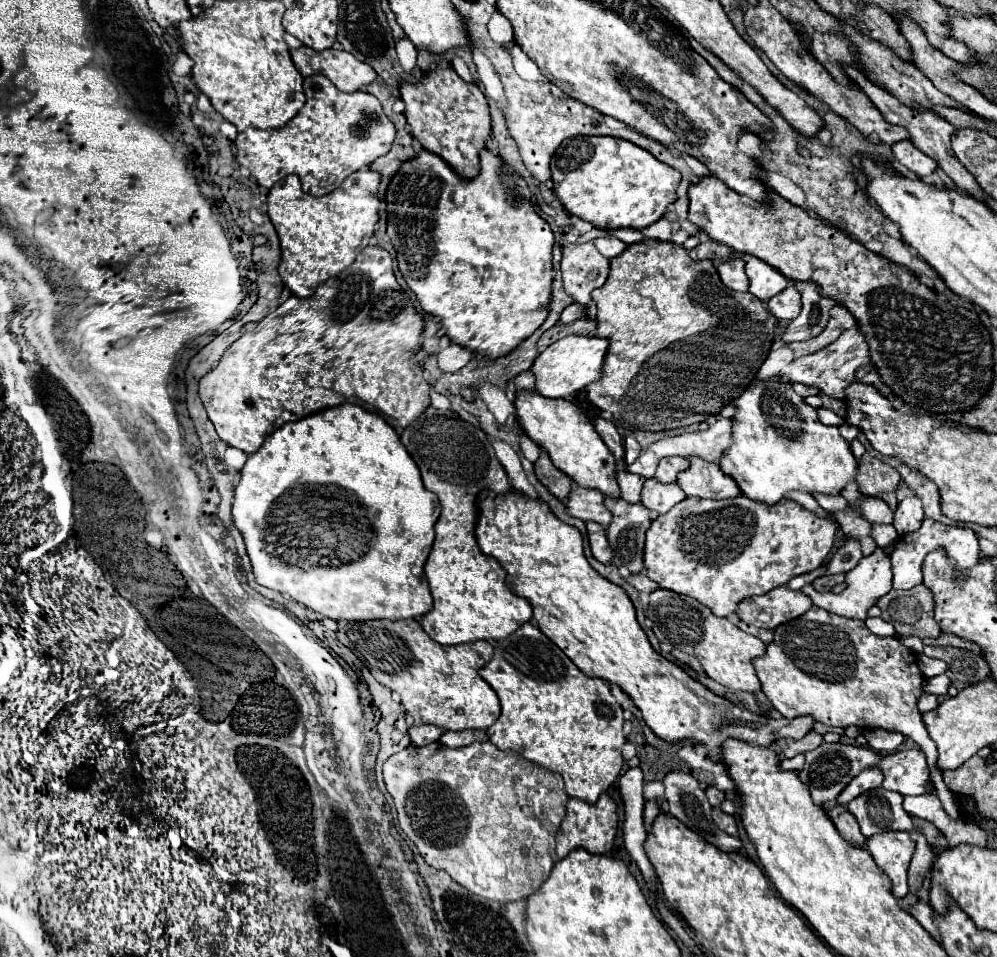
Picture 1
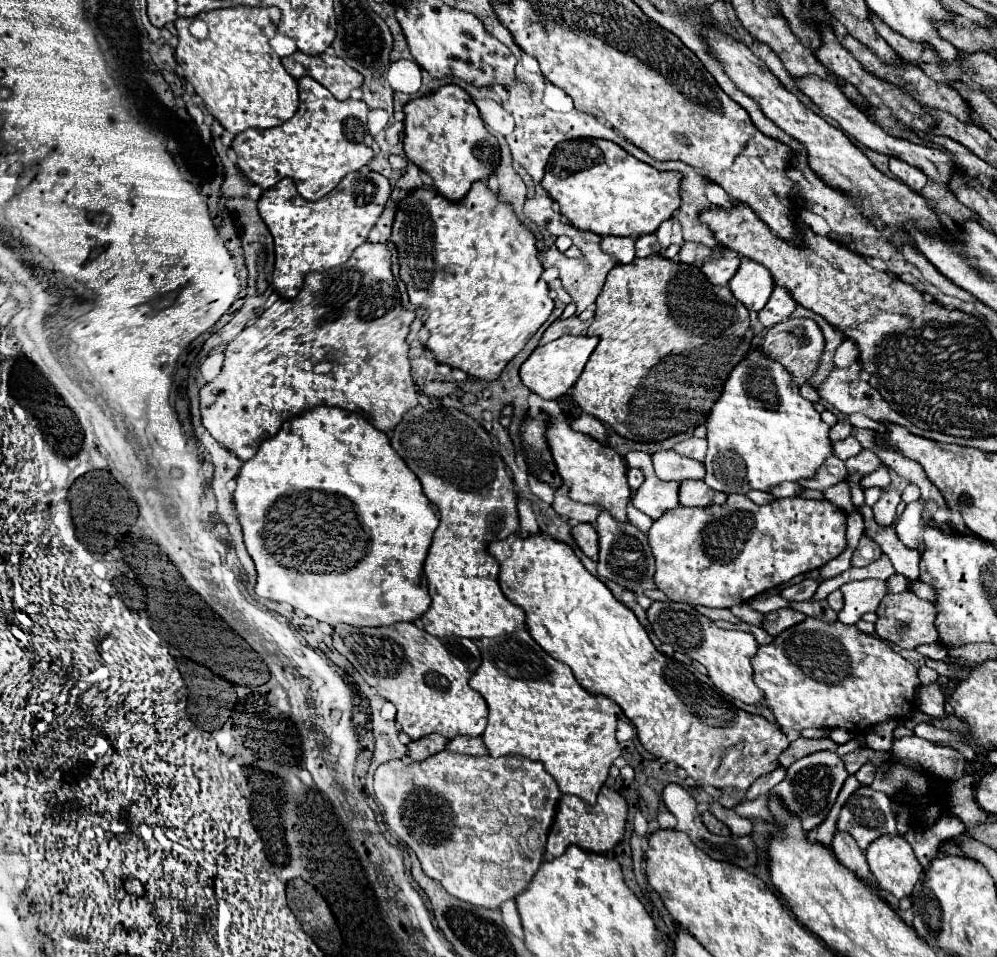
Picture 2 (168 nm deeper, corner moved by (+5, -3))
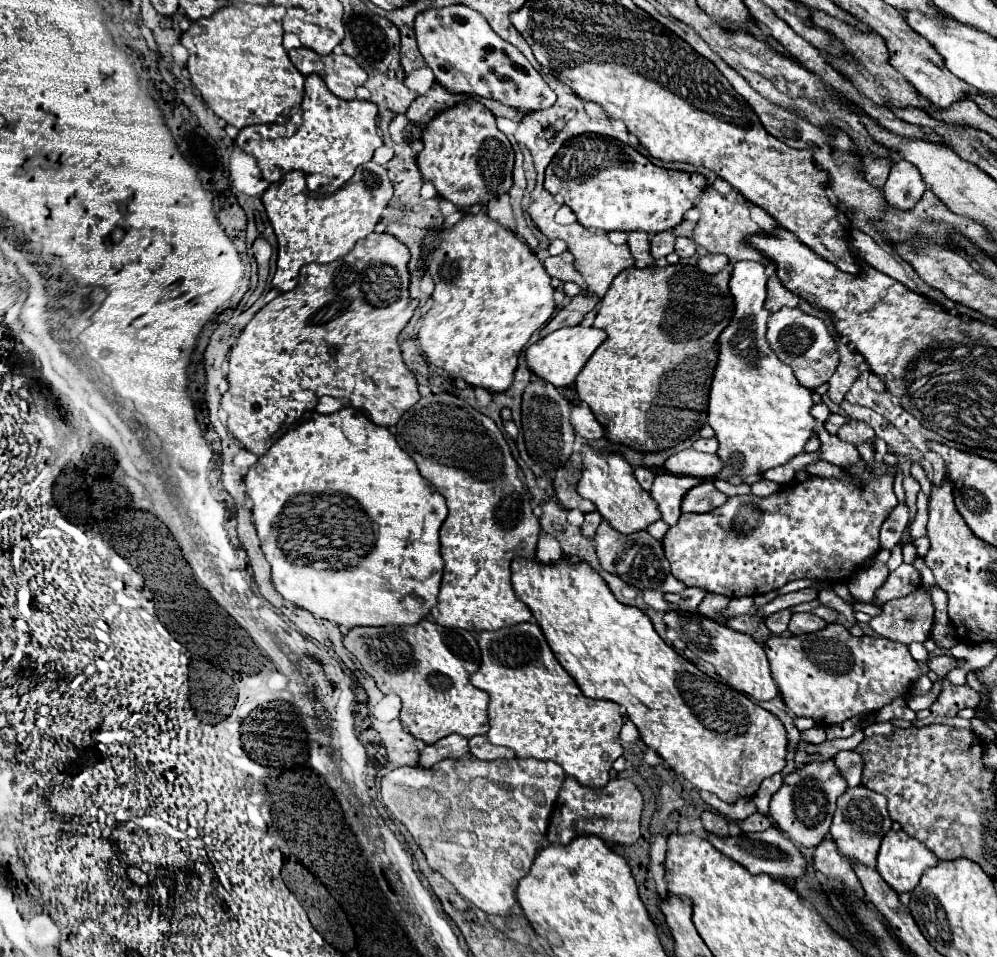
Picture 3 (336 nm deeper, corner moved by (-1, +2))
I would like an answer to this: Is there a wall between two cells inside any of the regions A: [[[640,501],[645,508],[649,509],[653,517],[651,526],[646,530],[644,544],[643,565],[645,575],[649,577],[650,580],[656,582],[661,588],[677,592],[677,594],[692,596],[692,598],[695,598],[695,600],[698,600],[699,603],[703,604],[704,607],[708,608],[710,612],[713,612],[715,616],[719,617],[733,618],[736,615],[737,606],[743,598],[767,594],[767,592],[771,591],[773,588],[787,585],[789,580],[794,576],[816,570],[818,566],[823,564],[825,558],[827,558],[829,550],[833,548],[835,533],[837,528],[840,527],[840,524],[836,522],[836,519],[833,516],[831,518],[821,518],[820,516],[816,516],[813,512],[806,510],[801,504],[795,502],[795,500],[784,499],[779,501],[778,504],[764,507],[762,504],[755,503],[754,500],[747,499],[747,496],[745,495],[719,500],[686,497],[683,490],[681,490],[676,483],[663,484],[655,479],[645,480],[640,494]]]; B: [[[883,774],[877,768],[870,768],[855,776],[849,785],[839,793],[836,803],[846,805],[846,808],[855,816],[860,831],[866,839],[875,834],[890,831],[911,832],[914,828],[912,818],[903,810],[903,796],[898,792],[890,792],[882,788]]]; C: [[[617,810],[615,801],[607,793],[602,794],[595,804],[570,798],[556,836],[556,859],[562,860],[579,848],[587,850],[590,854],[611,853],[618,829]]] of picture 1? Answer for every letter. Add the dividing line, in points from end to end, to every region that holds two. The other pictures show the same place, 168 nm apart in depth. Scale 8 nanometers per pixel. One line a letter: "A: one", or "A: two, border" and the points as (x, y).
A: two, border (686, 497), (675, 503), (664, 513), (657, 514), (653, 518)
B: two, border (880, 787), (877, 786), (863, 791), (846, 805)
C: one

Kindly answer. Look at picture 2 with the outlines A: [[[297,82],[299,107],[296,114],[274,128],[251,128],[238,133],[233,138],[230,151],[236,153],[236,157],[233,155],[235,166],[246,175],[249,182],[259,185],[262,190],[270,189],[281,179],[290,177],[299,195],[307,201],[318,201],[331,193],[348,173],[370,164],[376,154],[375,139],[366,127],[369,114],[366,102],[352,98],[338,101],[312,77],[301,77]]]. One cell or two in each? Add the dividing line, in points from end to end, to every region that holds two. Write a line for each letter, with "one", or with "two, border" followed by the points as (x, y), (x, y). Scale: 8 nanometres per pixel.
A: one

